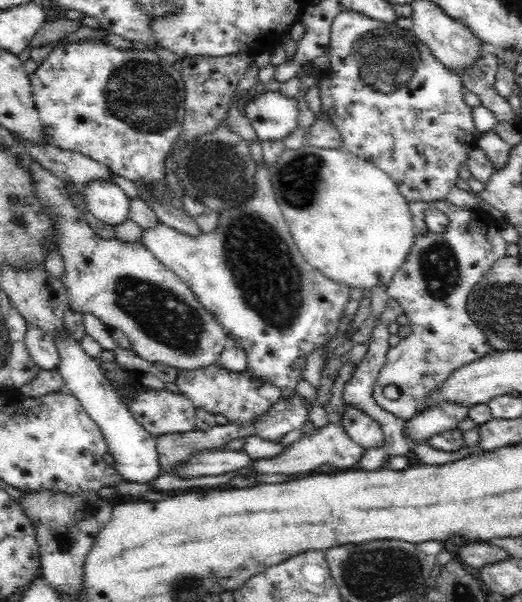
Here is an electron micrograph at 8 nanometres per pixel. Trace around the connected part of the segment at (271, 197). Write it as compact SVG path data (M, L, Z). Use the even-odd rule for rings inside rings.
M257 165L255 176L255 189L254 195L248 200L248 202L241 203L237 207L229 207L229 210L224 210L218 213L218 225L217 228L210 233L200 233L199 236L191 237L183 234L171 227L167 227L163 223L159 223L150 229L143 229L139 244L143 244L145 248L148 248L149 252L155 256L155 259L160 260L162 264L169 270L175 272L184 283L193 291L193 294L197 297L197 300L207 311L213 314L213 317L219 322L226 331L229 337L229 342L232 342L237 347L245 350L247 363L246 370L258 378L258 381L269 382L274 386L277 386L282 391L282 397L287 398L287 395L295 393L295 385L297 381L301 379L301 371L305 367L305 355L311 353L313 349L317 349L320 345L324 345L330 342L337 333L337 325L339 325L339 319L344 313L345 304L349 302L350 288L343 283L332 281L327 279L317 269L313 269L309 263L304 260L303 255L299 253L299 248L293 241L290 230L287 223L283 218L280 207L275 198L275 192L272 187L272 181L270 179L269 172L270 165Z

